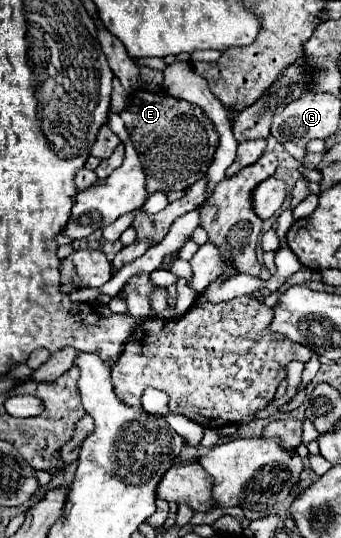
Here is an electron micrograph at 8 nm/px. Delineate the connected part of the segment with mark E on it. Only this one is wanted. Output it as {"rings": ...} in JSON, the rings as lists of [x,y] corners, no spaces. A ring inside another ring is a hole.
{"rings":[[[139,89],[131,95],[127,109],[123,109],[119,115],[125,121],[133,147],[139,153],[149,195],[155,191],[169,193],[189,189],[195,181],[205,177],[219,143],[219,135],[201,107],[183,99],[175,99],[165,91],[153,93]]]}

